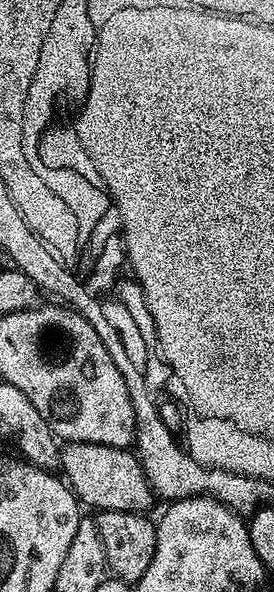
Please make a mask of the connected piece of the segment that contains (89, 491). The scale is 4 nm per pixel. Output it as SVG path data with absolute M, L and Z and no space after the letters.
M93 442L64 443L61 448L61 469L66 483L80 505L87 504L99 512L150 513L151 503L156 503L155 491L134 451L113 446L101 446Z

